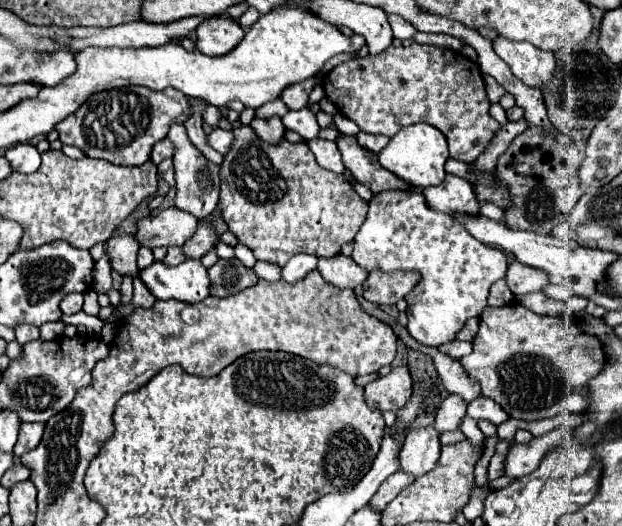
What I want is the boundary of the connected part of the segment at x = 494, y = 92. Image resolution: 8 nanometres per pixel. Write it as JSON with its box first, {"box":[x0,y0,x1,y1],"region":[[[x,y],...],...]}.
{"box":[484,76,506,102],"region":[[[484,76],[484,80],[486,80],[486,92],[488,92],[488,98],[490,98],[492,102],[500,102],[500,98],[506,94],[506,90],[504,90],[500,84],[496,84],[496,80],[490,78],[490,76]]]}

